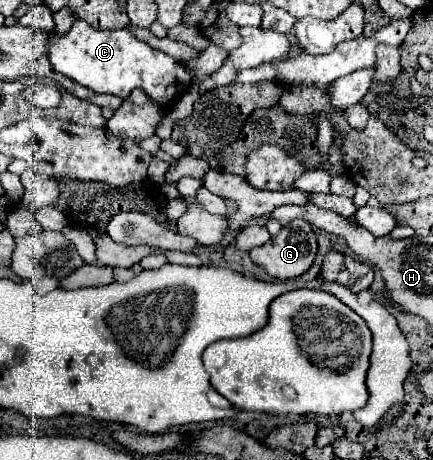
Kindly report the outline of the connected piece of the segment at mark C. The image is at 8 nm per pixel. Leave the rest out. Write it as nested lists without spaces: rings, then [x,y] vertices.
[[[76,20],[70,32],[50,38],[48,56],[56,72],[100,94],[126,98],[134,88],[142,88],[158,104],[170,104],[190,86],[190,76],[180,62],[134,38],[128,28],[96,30],[84,20]]]

